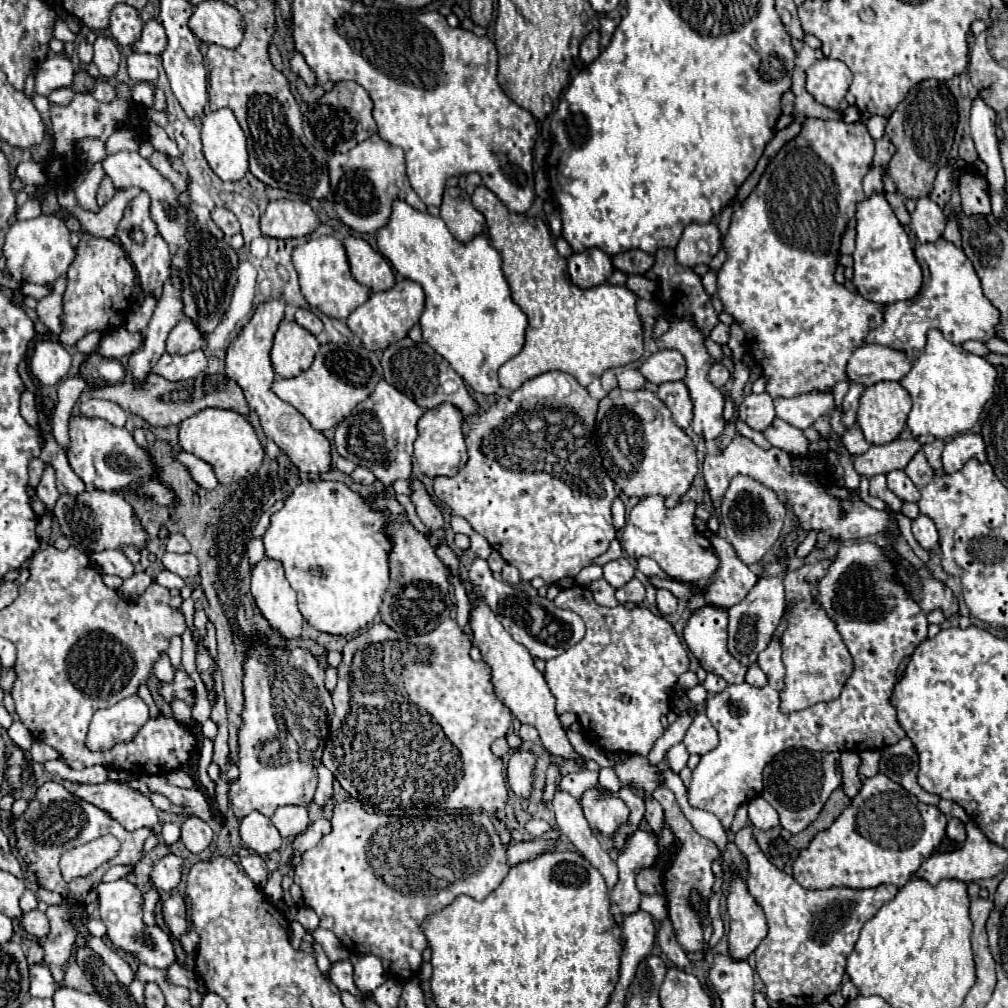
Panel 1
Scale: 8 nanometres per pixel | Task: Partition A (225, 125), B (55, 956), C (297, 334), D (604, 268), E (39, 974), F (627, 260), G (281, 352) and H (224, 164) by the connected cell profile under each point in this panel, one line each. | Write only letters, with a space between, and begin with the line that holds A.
A H
B
C G
D
E
F

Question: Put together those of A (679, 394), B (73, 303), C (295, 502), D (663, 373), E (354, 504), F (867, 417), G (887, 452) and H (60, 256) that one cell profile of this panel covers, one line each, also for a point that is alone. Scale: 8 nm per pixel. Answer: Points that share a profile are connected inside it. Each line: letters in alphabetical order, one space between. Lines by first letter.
A
B
C E
D
F
G
H

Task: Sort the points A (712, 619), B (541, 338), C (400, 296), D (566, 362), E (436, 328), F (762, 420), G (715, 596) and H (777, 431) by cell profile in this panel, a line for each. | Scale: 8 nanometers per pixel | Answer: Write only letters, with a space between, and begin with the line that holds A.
A
B D
C
E
F
G
H

